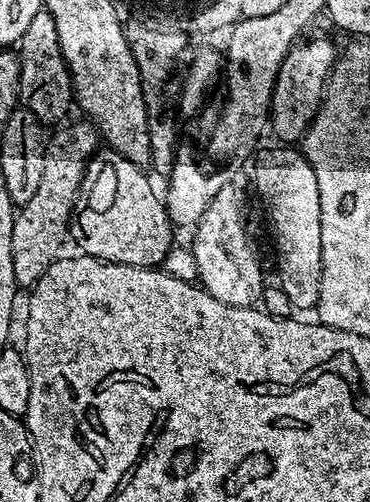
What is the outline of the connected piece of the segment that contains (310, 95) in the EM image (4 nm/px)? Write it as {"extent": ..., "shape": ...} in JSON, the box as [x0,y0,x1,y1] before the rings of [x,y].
{"extent":[269,37,337,143],"shape":[[[315,37],[312,41],[300,40],[291,46],[290,51],[285,55],[285,59],[279,68],[279,74],[273,87],[271,96],[271,116],[269,118],[270,132],[275,132],[279,136],[278,140],[283,143],[295,143],[306,134],[307,126],[310,125],[312,117],[315,116],[325,92],[325,82],[331,76],[337,60],[337,49],[331,41],[326,41],[323,37]]]}

